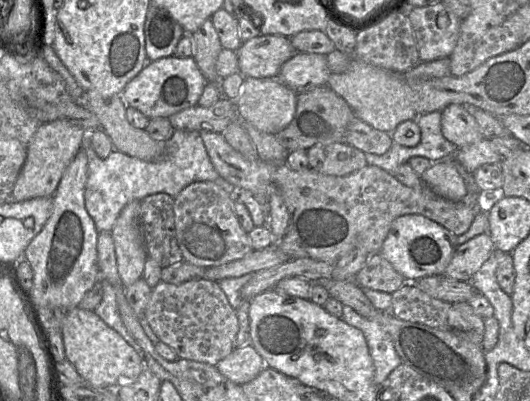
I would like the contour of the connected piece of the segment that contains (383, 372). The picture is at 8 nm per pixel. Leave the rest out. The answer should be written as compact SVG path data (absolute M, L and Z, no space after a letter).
M343 305L342 320L360 329L366 339L369 354L374 365L374 383L381 383L402 363L391 336L376 322L371 321L348 305Z

